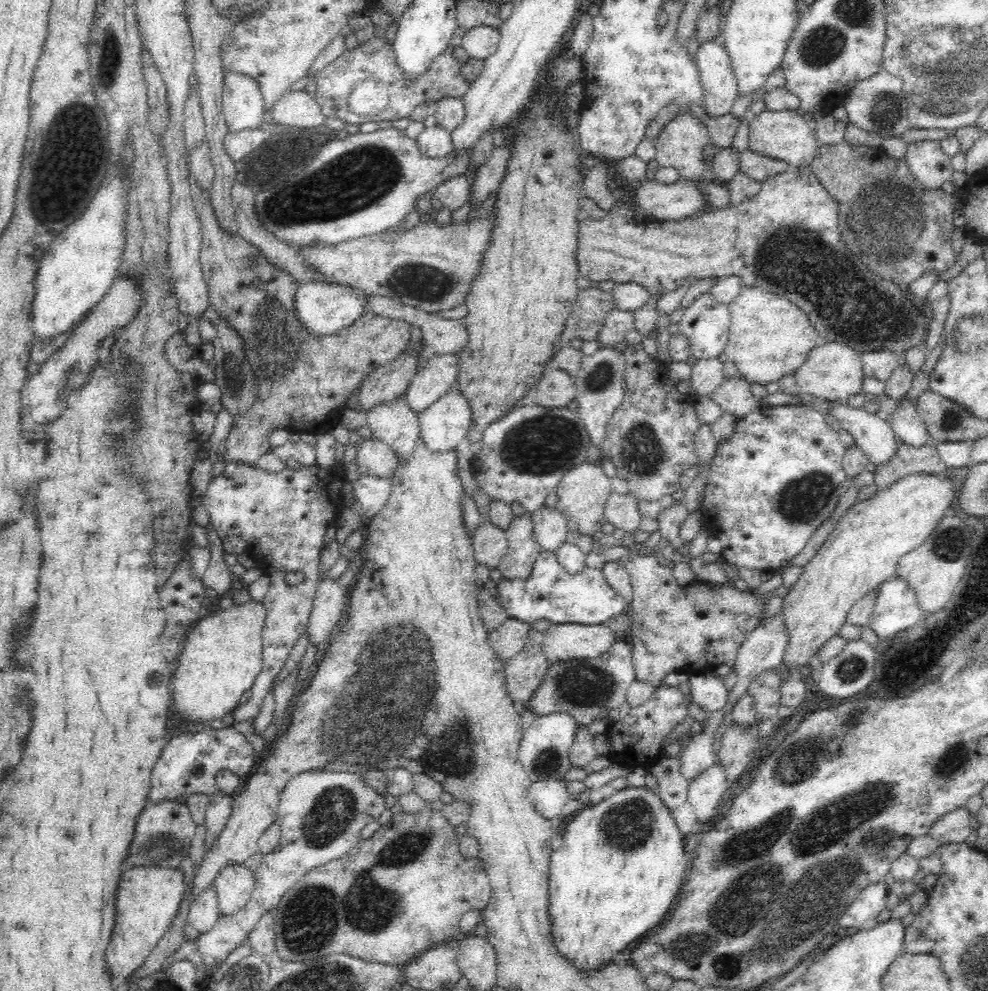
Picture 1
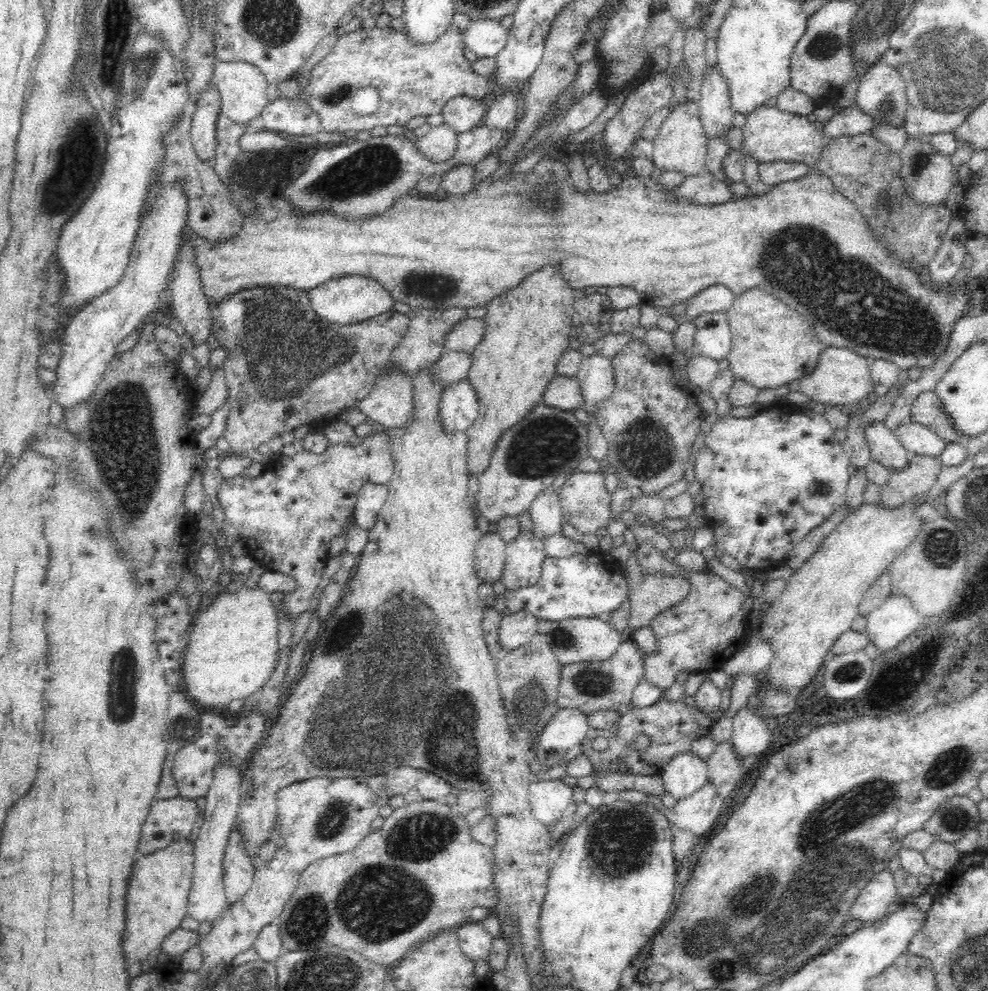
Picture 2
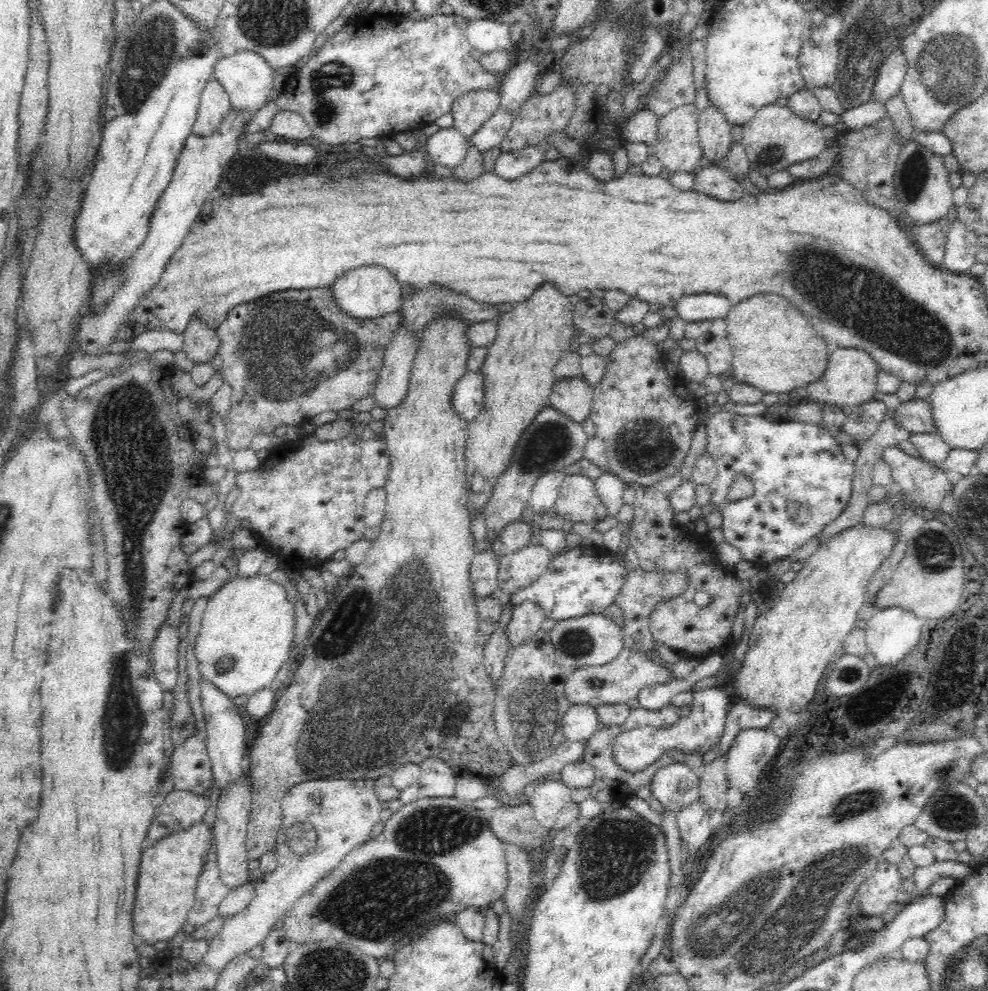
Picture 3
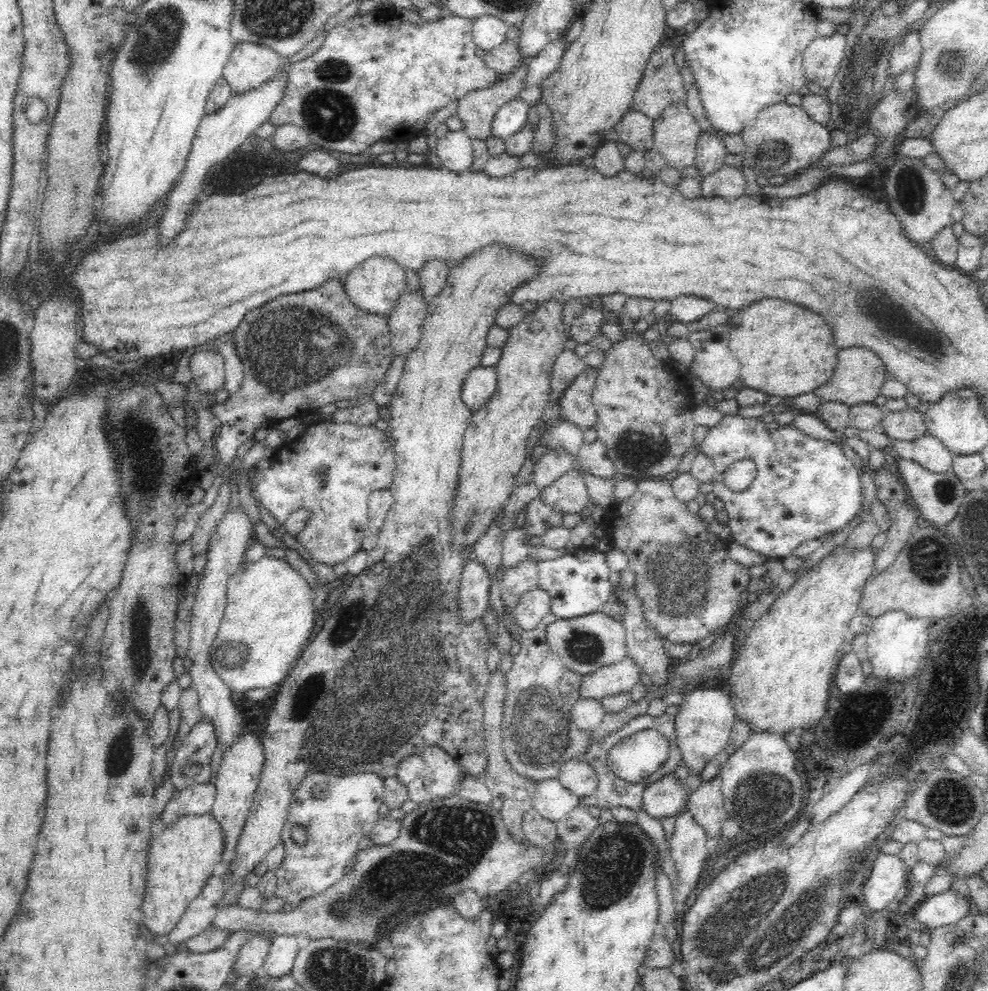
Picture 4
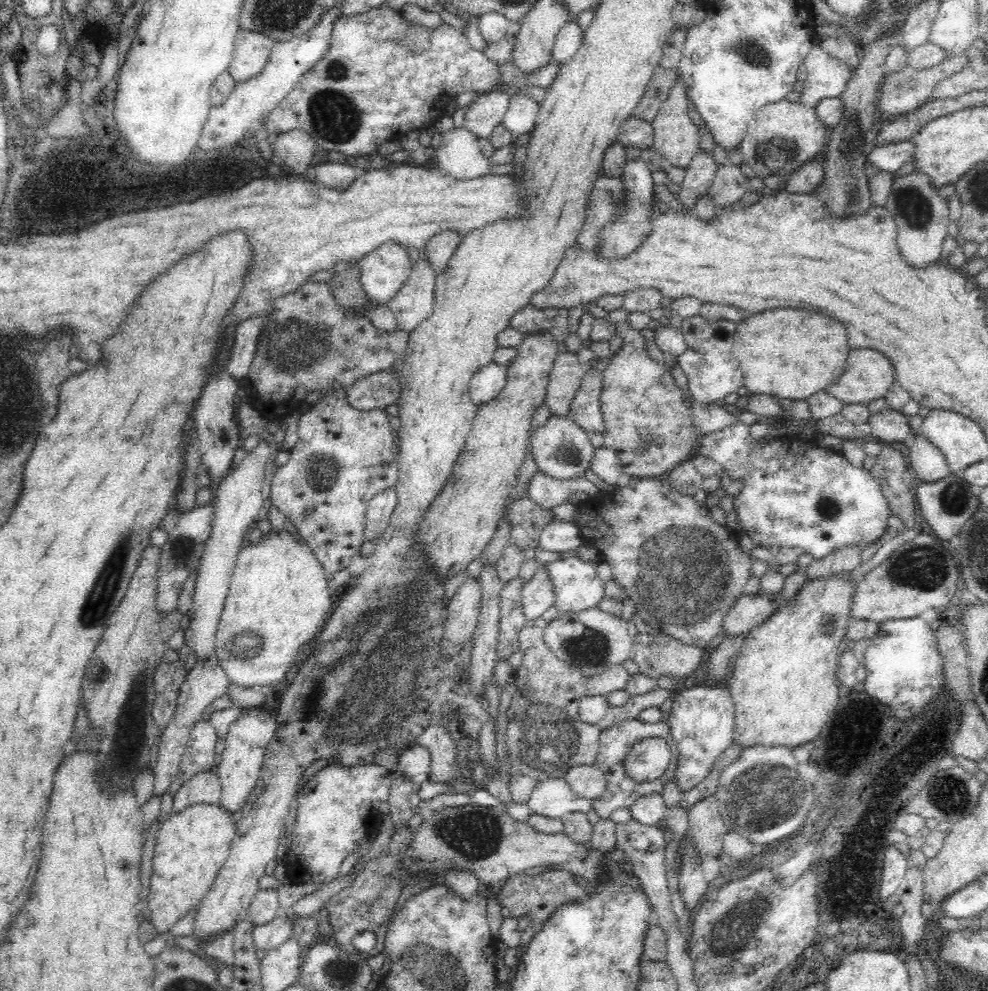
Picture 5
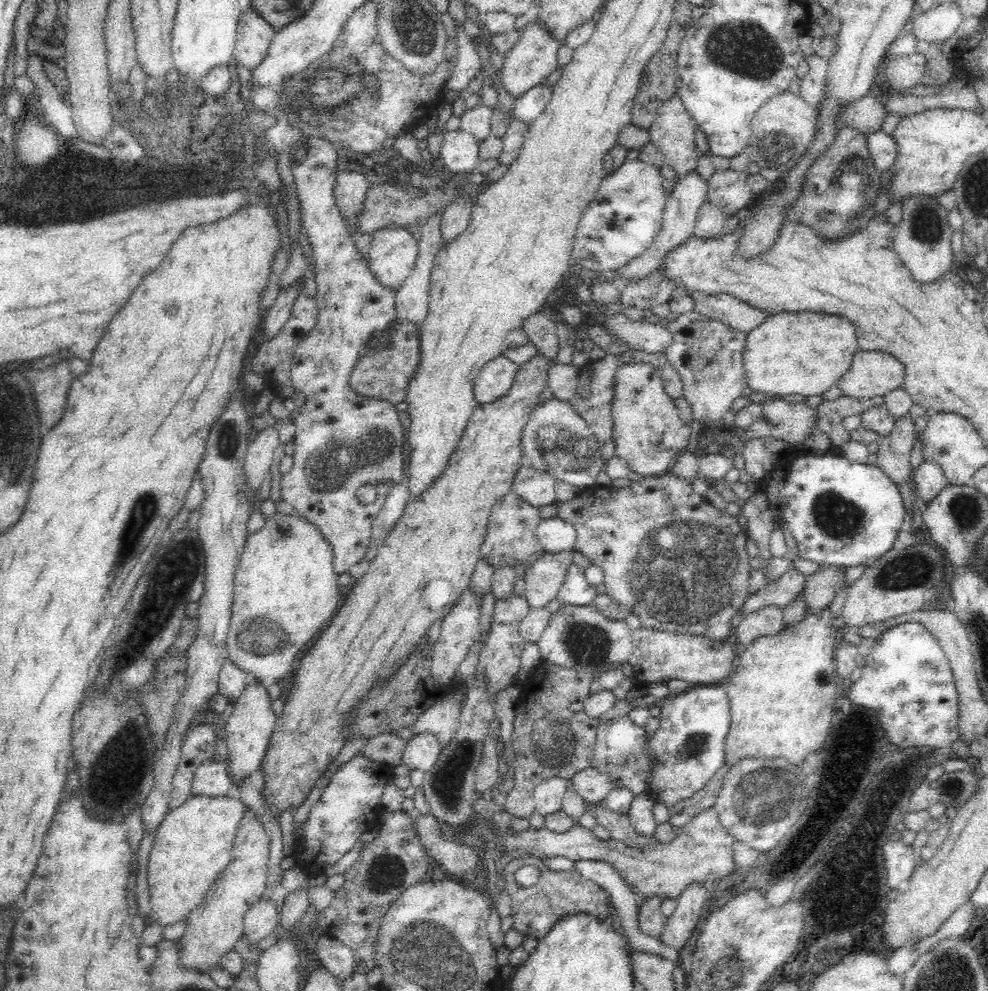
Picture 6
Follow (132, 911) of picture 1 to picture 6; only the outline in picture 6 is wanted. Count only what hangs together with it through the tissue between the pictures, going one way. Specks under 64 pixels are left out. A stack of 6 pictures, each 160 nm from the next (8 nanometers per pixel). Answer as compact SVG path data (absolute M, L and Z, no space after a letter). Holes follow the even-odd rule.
M192 795L178 808L169 809L156 830L155 841L147 864L151 904L149 920L158 923L161 927L174 924L184 919L202 902L208 889L231 860L232 847L240 828L244 806L245 804L239 798Z

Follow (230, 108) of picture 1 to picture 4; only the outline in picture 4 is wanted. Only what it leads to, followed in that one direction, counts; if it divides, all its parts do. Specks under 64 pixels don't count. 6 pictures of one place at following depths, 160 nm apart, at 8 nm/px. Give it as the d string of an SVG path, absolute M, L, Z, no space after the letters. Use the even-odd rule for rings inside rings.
M322 30L319 36L311 41L300 53L286 59L280 57L280 54L277 54L274 50L256 44L249 44L249 42L243 42L242 44L238 44L238 46L233 46L230 59L228 63L223 66L222 70L222 77L229 85L231 94L236 94L237 96L240 96L240 94L248 94L250 90L256 90L260 88L260 86L268 84L268 82L274 78L273 76L278 70L282 69L286 63L294 64L314 54L326 39L327 34L323 33L323 31L324 30Z

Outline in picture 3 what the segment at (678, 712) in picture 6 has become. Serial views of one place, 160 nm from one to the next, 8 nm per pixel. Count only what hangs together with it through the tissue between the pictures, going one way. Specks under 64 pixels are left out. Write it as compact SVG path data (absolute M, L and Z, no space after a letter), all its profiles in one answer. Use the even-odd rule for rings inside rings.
M722 686L705 687L698 691L693 691L692 708L688 717L680 717L672 726L668 728L658 727L636 727L632 730L625 730L618 735L612 745L614 760L622 768L630 772L644 770L648 764L658 760L666 750L675 748L685 754L700 752L704 754L721 740L725 728L725 720L728 712L728 695Z

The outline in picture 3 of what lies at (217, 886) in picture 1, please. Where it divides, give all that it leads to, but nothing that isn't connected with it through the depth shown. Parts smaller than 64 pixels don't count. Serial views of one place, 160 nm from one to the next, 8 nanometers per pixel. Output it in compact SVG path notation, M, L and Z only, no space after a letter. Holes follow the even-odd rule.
M246 772L238 782L226 787L221 792L213 828L221 882L228 887L228 890L238 888L253 879L248 870L249 854L246 848L249 810L252 806L252 795L250 795L251 780L246 777L246 774L248 773Z

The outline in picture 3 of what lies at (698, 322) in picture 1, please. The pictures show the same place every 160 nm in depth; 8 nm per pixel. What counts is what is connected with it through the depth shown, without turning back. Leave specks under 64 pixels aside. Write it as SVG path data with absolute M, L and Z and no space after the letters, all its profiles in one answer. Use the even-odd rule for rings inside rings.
M725 318L710 321L708 330L695 340L697 351L706 357L709 374L723 375L731 368L732 347L727 341L727 322Z

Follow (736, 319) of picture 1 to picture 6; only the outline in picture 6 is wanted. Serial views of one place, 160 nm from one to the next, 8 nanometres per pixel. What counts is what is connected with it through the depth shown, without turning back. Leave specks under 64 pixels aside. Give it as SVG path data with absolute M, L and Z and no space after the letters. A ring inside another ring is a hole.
M778 312L768 316L760 326L746 333L742 366L746 384L754 392L783 397L789 394L812 396L822 394L846 374L854 354L859 350L856 342L856 327L847 318L814 312Z

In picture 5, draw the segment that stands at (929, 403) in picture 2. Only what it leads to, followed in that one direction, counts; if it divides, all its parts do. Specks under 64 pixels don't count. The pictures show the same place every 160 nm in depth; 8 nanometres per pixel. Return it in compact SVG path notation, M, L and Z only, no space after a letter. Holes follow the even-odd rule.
M885 408L869 418L871 433L877 436L880 442L889 444L893 442L904 443L908 437L914 435L905 411Z

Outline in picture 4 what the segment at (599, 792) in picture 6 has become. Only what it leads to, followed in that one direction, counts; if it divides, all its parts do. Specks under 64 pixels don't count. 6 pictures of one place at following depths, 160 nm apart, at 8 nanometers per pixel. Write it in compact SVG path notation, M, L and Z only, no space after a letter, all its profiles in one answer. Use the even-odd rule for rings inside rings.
M570 759L560 766L557 776L561 784L578 798L591 796L599 780L594 767L584 759Z

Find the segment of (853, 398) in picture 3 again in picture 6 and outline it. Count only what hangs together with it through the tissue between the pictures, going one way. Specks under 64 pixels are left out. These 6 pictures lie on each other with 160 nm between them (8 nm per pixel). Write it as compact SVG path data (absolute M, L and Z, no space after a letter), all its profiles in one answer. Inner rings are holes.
M858 350L836 387L842 396L861 399L886 396L888 392L902 388L902 384L904 365L895 356L876 350Z

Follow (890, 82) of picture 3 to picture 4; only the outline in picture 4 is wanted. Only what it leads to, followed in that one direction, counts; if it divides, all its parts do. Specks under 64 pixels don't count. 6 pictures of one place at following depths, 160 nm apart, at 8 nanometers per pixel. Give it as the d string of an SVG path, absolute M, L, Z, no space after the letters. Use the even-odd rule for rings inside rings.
M919 30L912 31L904 40L894 46L889 59L888 75L898 77L902 72L914 68L921 56Z

